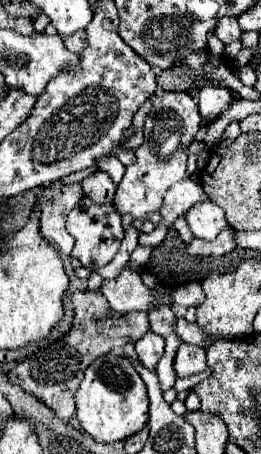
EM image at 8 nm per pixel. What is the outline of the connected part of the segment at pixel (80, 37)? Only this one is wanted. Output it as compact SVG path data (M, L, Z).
M77 30L75 34L65 36L65 38L63 38L63 42L65 42L65 46L67 46L71 52L79 54L79 50L83 50L83 46L87 44L87 38L85 38L85 36L87 36L87 34L85 34L85 30Z

